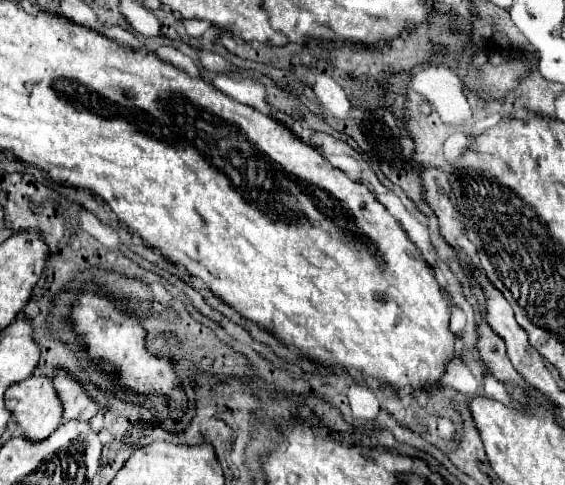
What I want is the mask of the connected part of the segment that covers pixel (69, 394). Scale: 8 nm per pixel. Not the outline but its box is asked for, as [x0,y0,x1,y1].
[53,371,97,423]

